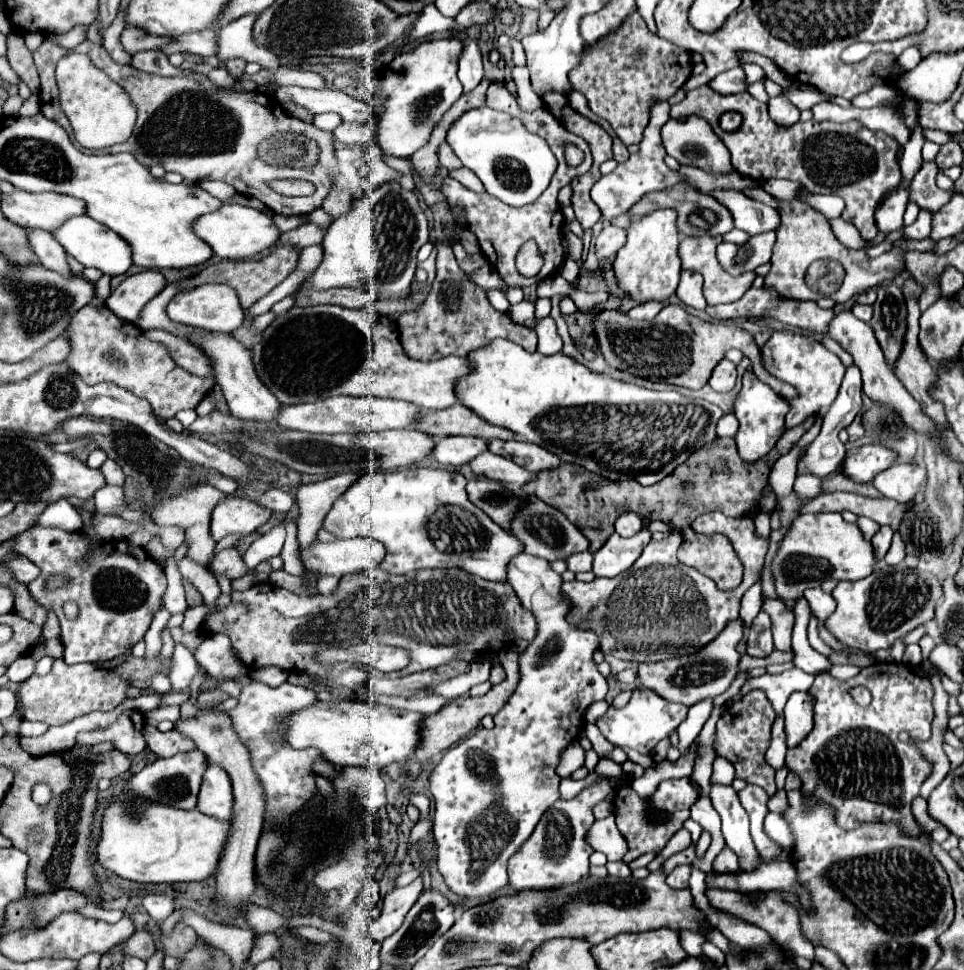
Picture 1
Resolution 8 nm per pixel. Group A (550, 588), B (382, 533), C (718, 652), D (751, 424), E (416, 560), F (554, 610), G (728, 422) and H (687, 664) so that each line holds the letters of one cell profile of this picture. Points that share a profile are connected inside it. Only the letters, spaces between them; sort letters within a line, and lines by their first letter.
A F
B E
C H
D
G

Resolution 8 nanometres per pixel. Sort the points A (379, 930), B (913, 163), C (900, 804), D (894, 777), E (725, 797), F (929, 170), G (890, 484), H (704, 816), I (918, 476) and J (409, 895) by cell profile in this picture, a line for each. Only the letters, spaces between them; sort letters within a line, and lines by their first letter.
A J
B
C D
E
F
G I
H

